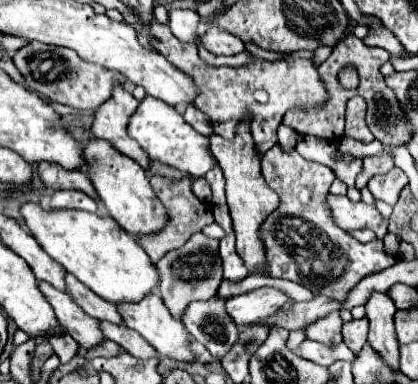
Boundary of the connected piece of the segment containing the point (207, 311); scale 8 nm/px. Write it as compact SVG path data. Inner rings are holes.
M212 298L208 302L194 302L188 306L182 318L186 330L202 342L208 352L222 360L238 340L238 328L224 310L224 300Z

